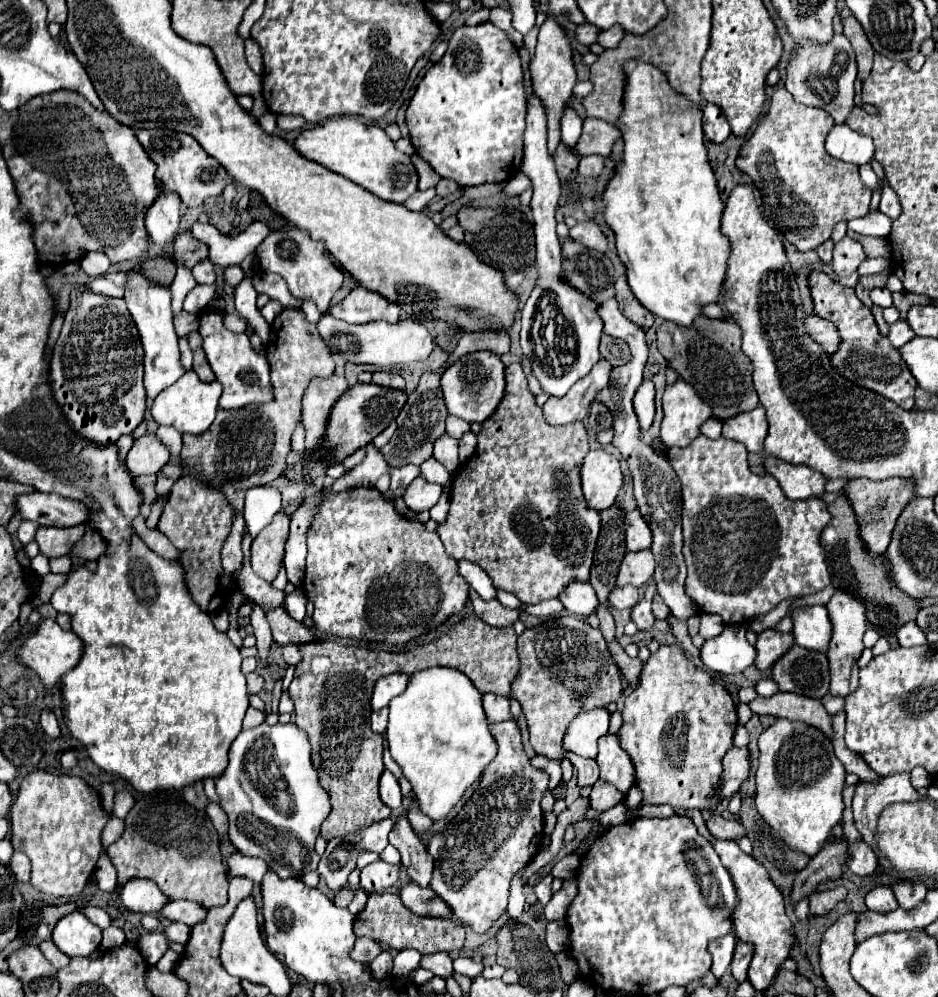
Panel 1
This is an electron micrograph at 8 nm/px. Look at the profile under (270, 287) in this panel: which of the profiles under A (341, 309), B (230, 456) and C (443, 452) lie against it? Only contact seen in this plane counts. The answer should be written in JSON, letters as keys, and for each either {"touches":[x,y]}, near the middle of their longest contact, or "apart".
{"A":"apart","B":{"touches":[292,309]},"C":"apart"}

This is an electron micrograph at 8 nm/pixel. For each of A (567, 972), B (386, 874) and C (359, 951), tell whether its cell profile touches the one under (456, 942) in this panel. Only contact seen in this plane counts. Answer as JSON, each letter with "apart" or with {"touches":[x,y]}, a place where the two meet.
{"A":"apart","B":{"touches":[376,892]},"C":{"touches":[368,938]}}

